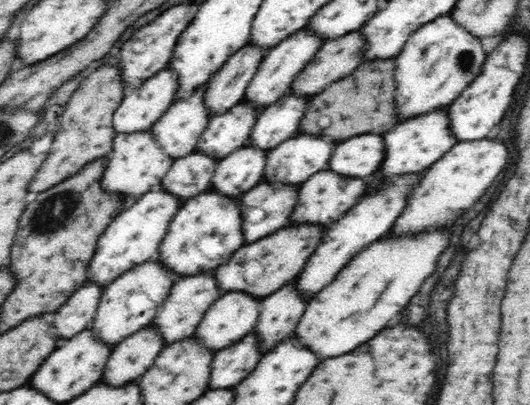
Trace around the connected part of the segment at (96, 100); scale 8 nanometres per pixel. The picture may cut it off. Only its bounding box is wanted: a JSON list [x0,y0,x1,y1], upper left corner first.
[28,65,125,193]

